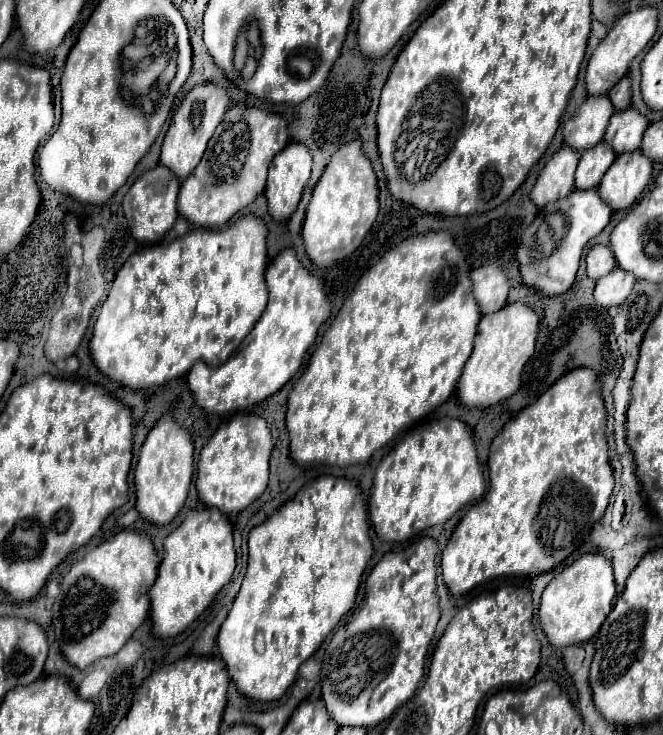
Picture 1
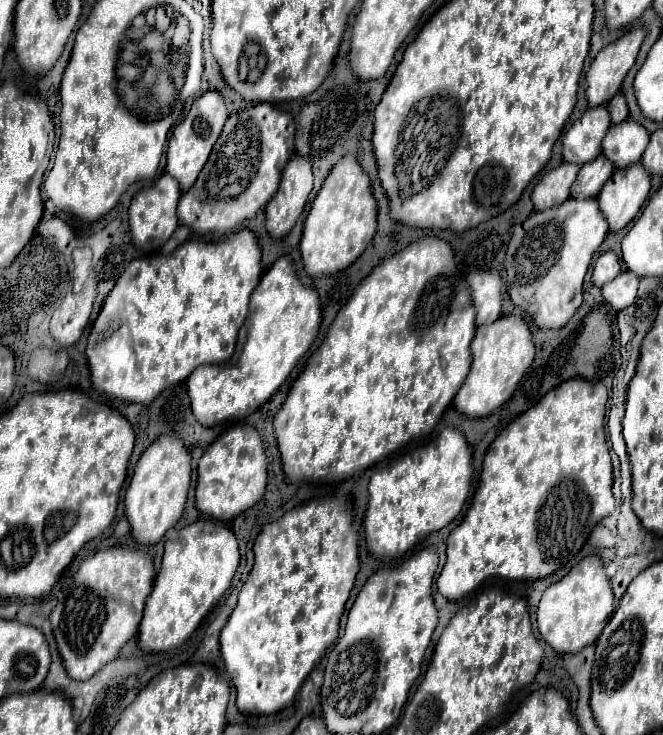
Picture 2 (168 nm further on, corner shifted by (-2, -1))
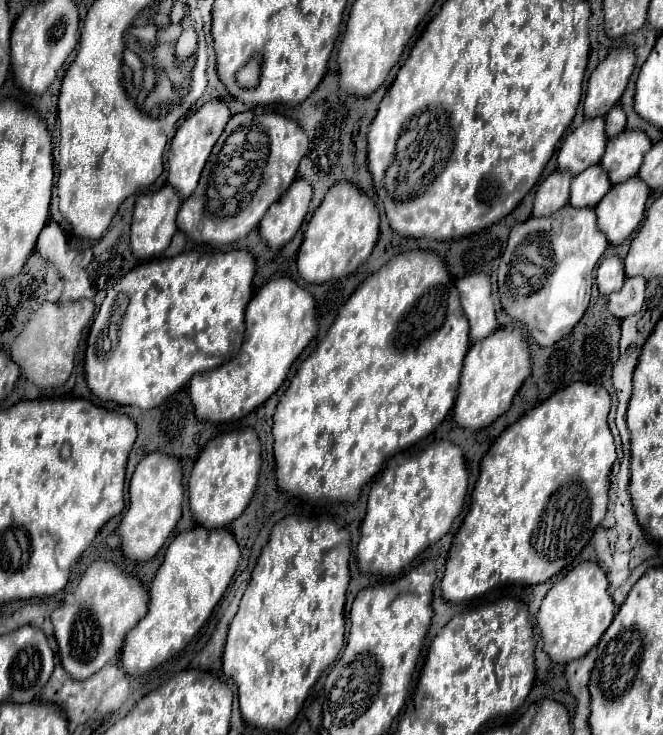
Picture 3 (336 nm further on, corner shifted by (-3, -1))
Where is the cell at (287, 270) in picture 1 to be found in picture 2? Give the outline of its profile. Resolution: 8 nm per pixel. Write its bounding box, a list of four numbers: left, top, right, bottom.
[186,257,320,427]

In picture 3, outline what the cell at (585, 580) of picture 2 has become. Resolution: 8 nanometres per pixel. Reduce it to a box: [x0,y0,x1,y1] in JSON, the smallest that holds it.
[537,561,615,663]

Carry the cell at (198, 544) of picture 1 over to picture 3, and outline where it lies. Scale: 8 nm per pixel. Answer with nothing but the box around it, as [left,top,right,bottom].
[121,527,239,673]

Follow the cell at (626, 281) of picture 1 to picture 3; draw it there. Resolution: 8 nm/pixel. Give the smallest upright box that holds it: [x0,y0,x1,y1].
[609,277,645,319]

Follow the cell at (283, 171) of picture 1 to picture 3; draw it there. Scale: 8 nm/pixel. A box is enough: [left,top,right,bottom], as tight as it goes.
[259,179,311,249]

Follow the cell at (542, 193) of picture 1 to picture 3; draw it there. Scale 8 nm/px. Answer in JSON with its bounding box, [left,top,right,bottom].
[533,171,571,217]

